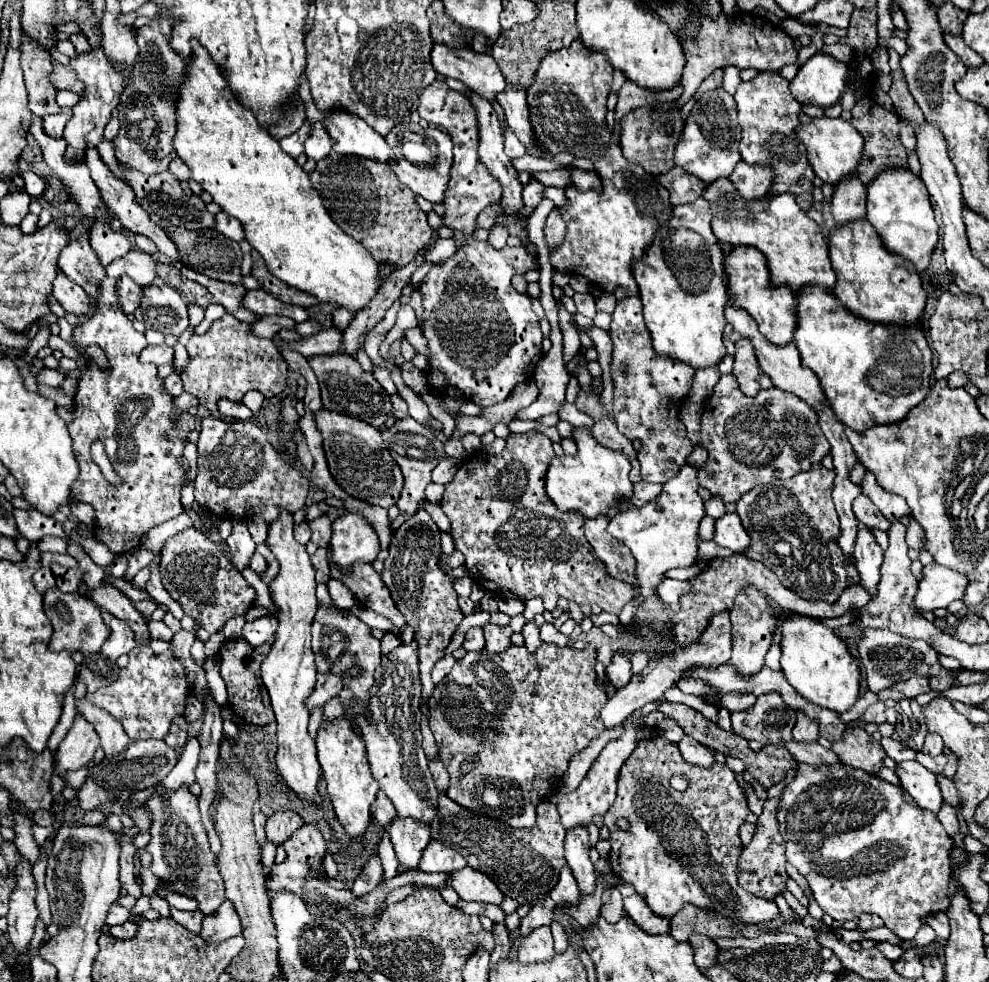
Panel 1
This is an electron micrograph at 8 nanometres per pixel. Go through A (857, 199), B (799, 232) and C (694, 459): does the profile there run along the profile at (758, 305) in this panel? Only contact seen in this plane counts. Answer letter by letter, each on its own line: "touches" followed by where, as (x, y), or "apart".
A: apart
B: touches (767, 268)
C: apart

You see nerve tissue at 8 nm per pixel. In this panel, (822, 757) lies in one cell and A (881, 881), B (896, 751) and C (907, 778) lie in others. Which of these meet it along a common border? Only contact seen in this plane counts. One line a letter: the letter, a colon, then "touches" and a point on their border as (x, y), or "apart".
A: touches (817, 766)
B: apart
C: apart

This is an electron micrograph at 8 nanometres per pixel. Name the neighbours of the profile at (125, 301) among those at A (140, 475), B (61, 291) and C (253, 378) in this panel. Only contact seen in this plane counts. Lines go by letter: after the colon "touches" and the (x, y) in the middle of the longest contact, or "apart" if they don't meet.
A: touches (118, 299)
B: apart
C: apart

